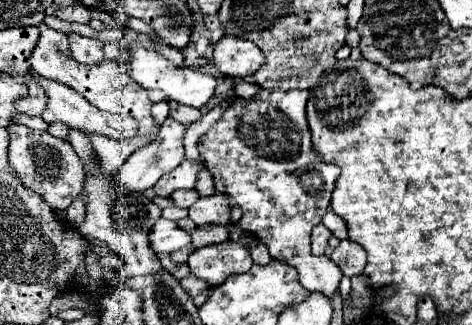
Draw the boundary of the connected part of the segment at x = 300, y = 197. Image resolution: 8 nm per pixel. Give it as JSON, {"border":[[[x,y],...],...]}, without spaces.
{"border":[[[260,90],[248,100],[236,98],[224,116],[214,126],[210,126],[204,136],[198,138],[198,150],[206,168],[216,180],[216,190],[228,194],[242,208],[244,216],[238,224],[262,244],[266,244],[272,258],[292,264],[298,270],[298,282],[306,290],[320,292],[332,300],[338,292],[342,272],[328,256],[312,256],[310,232],[316,224],[322,222],[322,216],[330,206],[330,196],[334,182],[340,176],[340,168],[336,164],[326,164],[314,150],[312,132],[306,120],[308,96],[308,90]]]}

